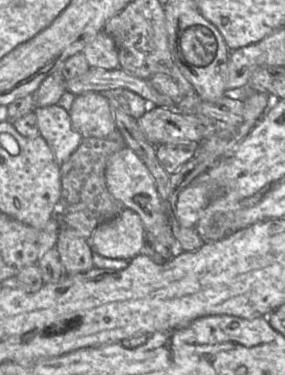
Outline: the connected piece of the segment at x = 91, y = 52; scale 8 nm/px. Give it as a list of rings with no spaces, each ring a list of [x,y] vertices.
[[[101,30],[82,51],[90,67],[115,70],[119,69],[118,50],[114,39]]]

